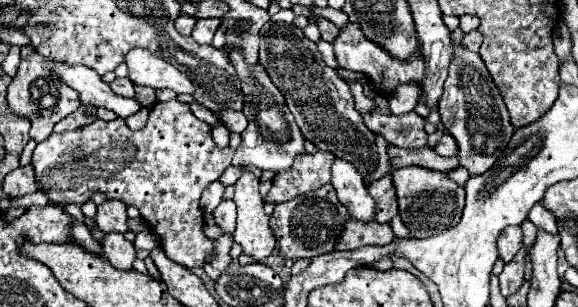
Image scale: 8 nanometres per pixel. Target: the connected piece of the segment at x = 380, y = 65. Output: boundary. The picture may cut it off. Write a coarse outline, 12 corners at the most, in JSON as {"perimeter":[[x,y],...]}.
{"perimeter":[[346,24],[334,52],[346,70],[368,76],[388,98],[398,84],[422,82],[422,54],[390,58]]}

